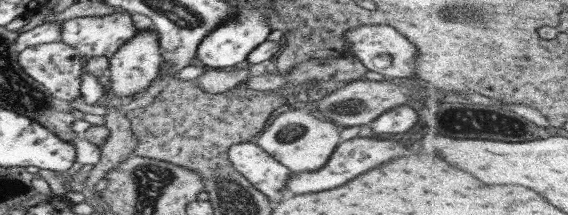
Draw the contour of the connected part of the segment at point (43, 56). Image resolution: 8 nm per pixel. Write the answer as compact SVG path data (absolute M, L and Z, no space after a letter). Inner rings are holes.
M62 41L30 45L19 52L18 63L21 68L38 84L42 84L52 97L72 101L81 95L81 73L84 64L78 51Z

